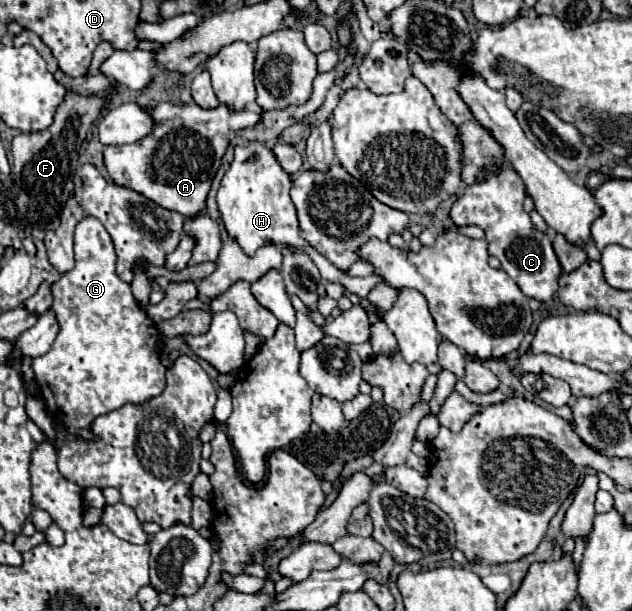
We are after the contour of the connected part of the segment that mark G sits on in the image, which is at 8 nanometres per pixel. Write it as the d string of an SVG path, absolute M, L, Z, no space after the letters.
M85 217L75 229L75 267L63 273L51 285L51 309L57 317L59 333L51 349L31 363L47 411L53 419L59 419L67 427L69 435L75 437L81 429L91 429L91 423L97 415L119 409L125 403L141 405L155 395L161 395L165 389L165 367L157 353L161 333L147 317L143 307L135 301L131 285L117 277L115 265L117 253L107 229L95 217Z

